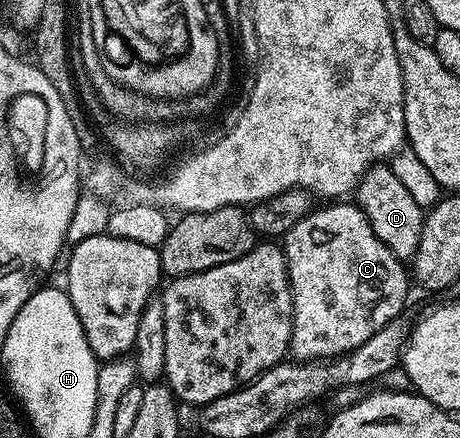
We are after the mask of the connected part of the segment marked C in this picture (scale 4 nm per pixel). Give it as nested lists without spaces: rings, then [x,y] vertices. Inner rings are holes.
[[[342,200],[337,204],[326,204],[323,210],[318,210],[318,208],[311,209],[309,214],[305,214],[286,233],[284,236],[284,249],[286,251],[288,272],[290,273],[290,289],[294,291],[294,327],[292,328],[292,336],[290,337],[289,353],[295,359],[329,360],[337,355],[352,352],[356,348],[360,348],[360,344],[364,344],[364,340],[368,340],[368,336],[380,332],[380,328],[384,328],[384,324],[395,321],[401,315],[398,313],[401,312],[402,305],[406,302],[407,267],[383,244],[380,236],[376,236],[376,232],[372,232],[372,224],[368,224],[368,216],[364,216],[364,212],[358,205],[350,203],[349,206],[346,200]]]

